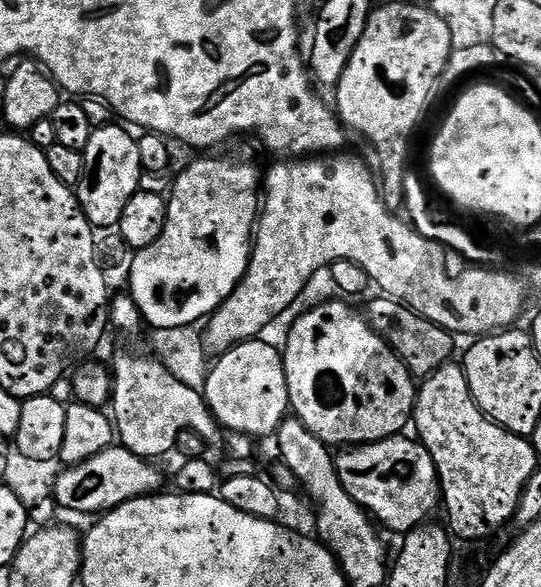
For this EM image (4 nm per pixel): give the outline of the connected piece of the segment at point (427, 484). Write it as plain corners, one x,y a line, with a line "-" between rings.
396,436
347,448
335,460
337,476
345,492
349,492
380,527
388,526
399,536
428,521
441,494
429,452
414,437
407,437

